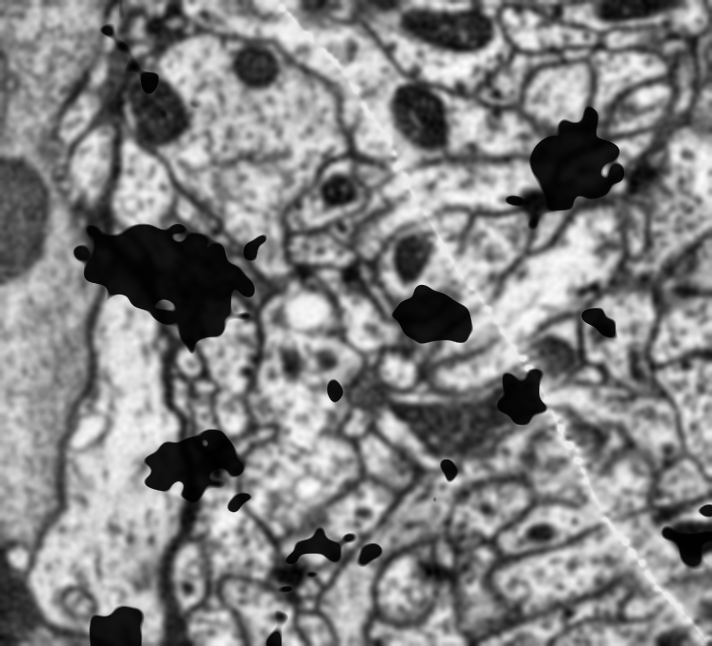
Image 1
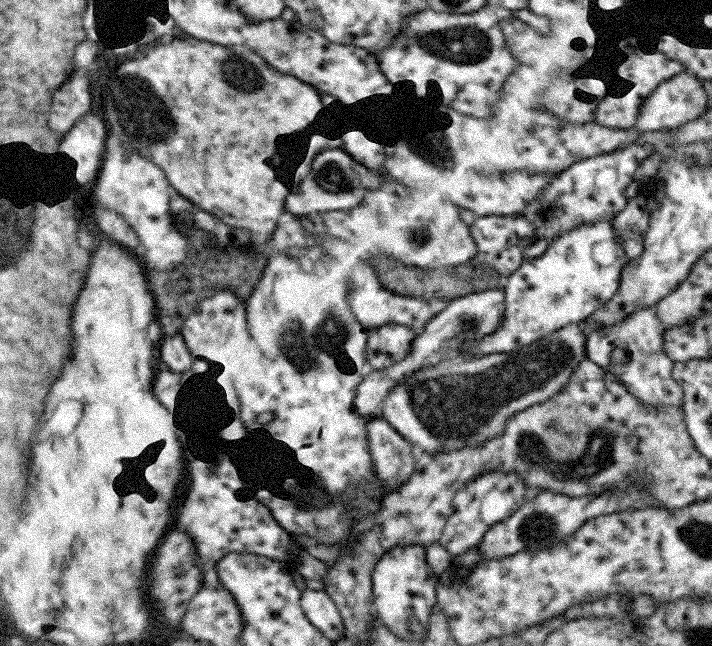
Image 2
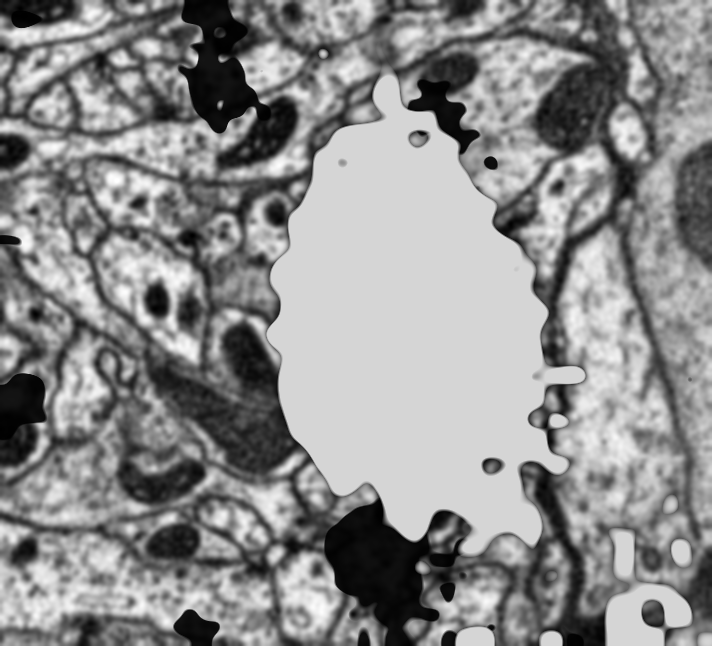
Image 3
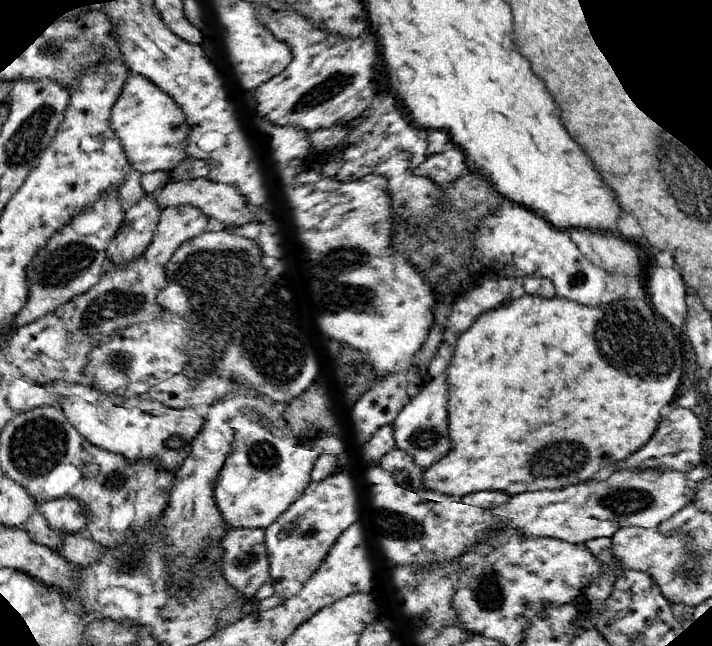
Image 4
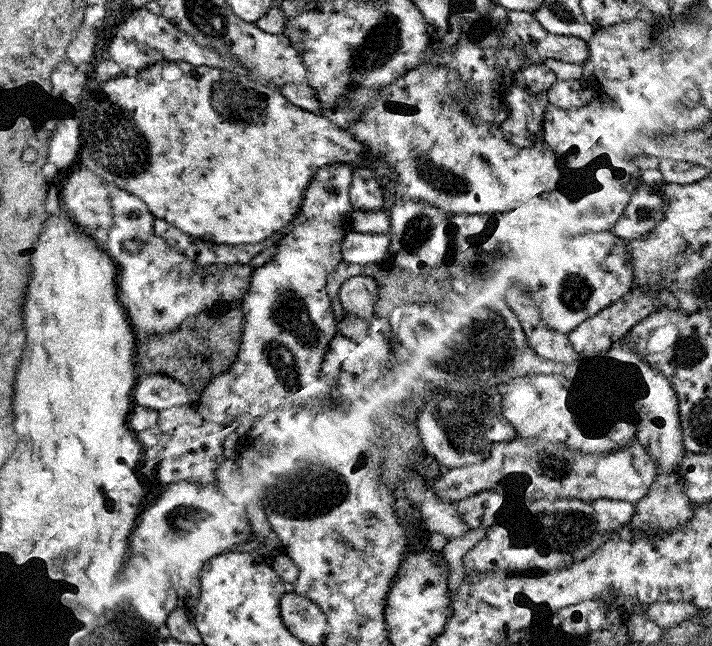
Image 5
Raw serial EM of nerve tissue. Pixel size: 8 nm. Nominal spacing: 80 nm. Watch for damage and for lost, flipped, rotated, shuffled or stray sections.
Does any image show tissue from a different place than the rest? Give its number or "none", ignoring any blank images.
none

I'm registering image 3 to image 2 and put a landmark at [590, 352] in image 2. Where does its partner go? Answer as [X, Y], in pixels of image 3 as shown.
[132, 365]

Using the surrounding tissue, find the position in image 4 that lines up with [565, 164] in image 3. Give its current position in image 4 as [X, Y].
[598, 300]

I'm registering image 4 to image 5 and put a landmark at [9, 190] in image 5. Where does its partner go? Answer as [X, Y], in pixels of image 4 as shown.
[684, 221]

